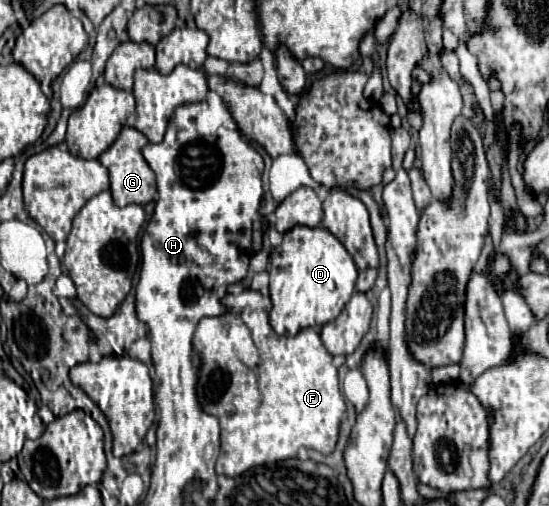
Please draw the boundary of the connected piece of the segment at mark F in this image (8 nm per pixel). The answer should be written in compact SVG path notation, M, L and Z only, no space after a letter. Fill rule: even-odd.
M245 289L237 295L229 293L227 297L223 297L223 305L229 307L229 313L225 313L223 317L205 317L203 321L199 321L197 331L195 331L195 349L199 349L199 355L203 357L203 369L199 375L199 401L201 401L203 409L207 409L207 413L215 413L221 423L221 453L219 453L219 461L217 461L217 473L227 475L227 477L237 477L255 465L267 465L267 463L295 457L299 447L309 447L309 449L321 451L321 453L333 453L337 439L339 439L339 425L341 425L341 419L345 413L345 399L339 391L337 367L333 365L333 357L325 349L319 333L313 327L307 327L307 329L299 331L295 337L277 335L273 331L273 327L269 325L271 299L259 291Z

